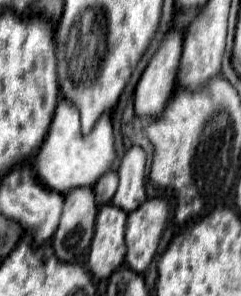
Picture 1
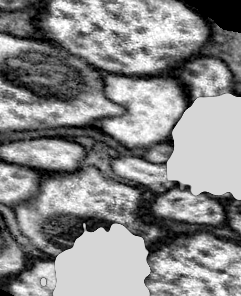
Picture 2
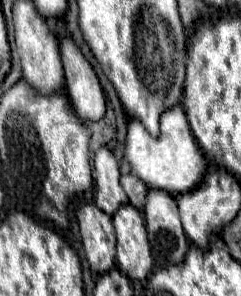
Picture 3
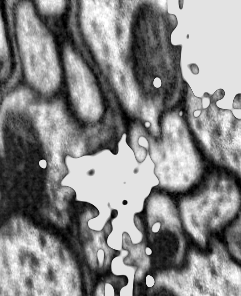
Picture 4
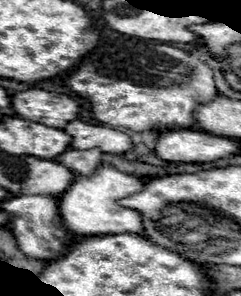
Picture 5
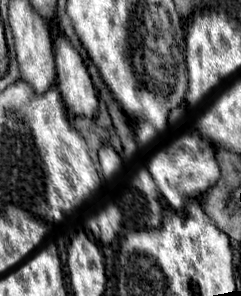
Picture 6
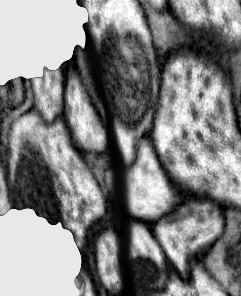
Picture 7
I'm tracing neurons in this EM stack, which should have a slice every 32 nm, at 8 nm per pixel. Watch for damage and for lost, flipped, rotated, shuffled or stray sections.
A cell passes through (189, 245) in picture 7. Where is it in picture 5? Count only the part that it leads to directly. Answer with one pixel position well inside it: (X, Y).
(40, 234)

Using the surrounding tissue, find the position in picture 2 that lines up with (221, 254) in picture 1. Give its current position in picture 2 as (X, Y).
(173, 285)

